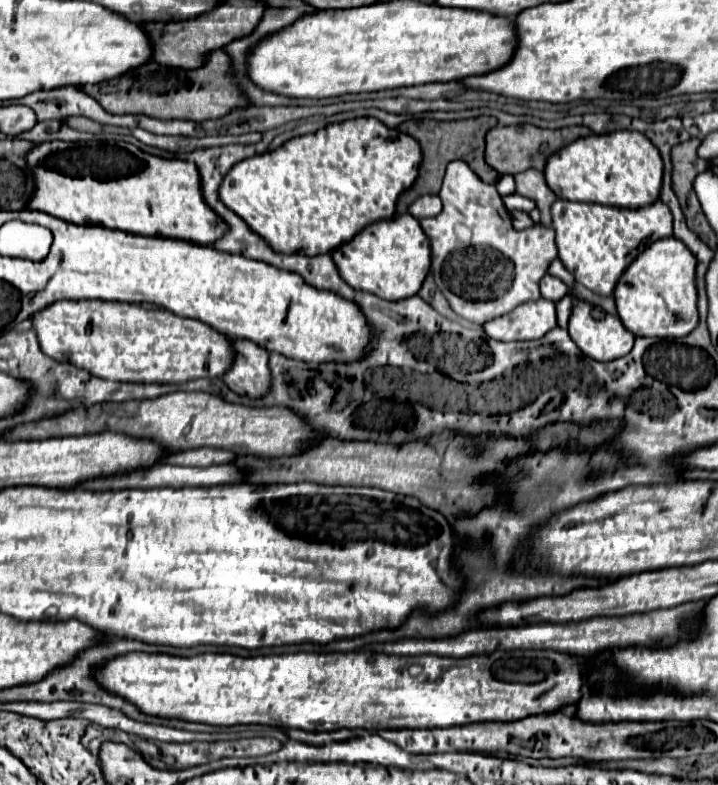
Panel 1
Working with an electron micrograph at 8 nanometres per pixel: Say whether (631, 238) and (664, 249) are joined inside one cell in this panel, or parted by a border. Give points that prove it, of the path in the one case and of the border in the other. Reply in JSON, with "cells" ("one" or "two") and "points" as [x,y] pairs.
{"cells":"two","points":[[629,267],[632,261],[635,261],[638,255],[642,254],[644,249],[648,249],[650,245],[656,244],[660,239],[673,236]]}

